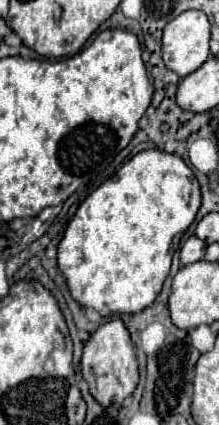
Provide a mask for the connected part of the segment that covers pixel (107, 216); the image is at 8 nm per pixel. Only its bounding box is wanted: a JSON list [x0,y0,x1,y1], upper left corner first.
[58,148,202,316]

